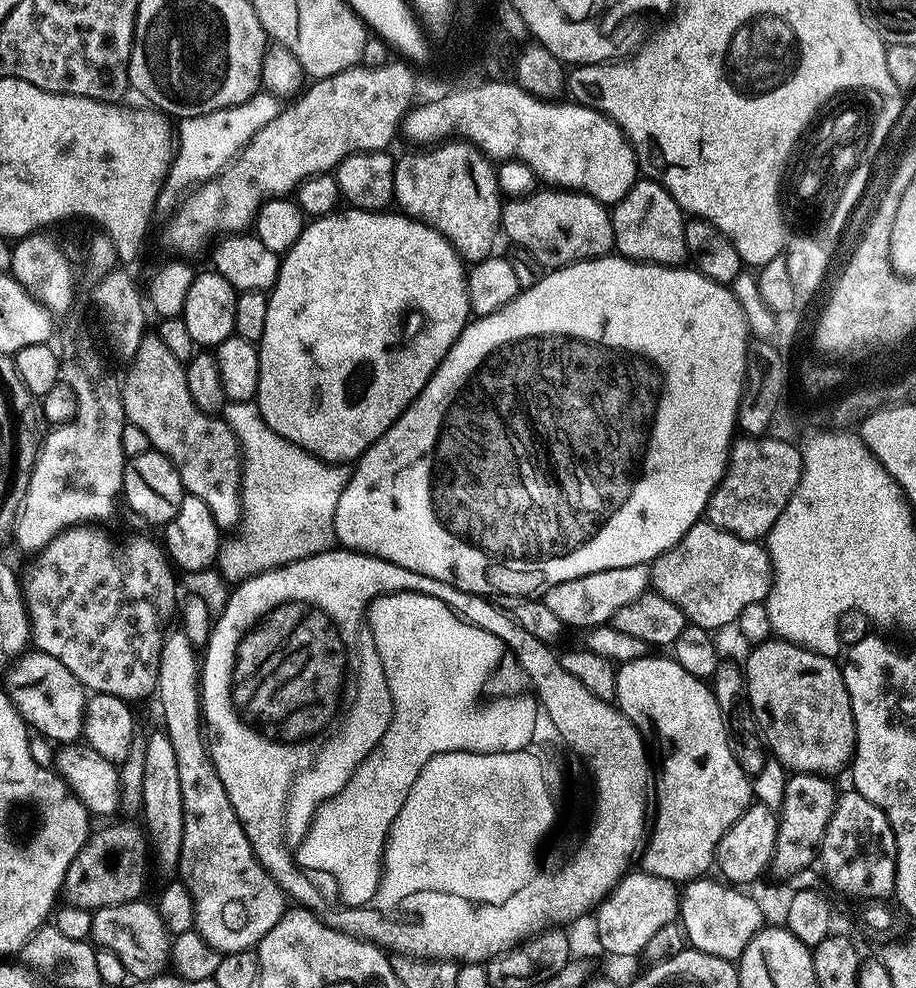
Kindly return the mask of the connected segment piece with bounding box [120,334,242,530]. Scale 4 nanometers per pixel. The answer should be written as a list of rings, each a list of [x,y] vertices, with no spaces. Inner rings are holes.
[[[145,334],[136,352],[131,353],[128,369],[122,375],[120,397],[124,419],[146,434],[149,445],[161,452],[178,470],[189,496],[202,498],[222,530],[235,527],[240,517],[240,446],[230,426],[219,415],[203,412],[190,398],[185,365],[162,343],[159,334]]]

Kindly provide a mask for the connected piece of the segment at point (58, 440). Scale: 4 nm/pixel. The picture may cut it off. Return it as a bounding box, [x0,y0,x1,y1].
[14,420,125,557]

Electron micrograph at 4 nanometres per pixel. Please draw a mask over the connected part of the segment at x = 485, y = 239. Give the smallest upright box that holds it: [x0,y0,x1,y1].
[394,142,502,262]

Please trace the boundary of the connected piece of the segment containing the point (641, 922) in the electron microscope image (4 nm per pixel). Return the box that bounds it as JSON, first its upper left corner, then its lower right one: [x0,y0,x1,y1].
[595,870,679,957]

